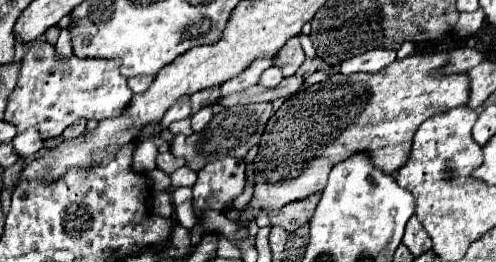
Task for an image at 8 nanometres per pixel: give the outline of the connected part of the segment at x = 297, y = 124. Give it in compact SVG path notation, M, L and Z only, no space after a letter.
M447 52L441 54L415 54L405 60L395 60L385 70L377 74L339 74L333 72L327 76L325 82L313 84L309 88L299 90L295 96L285 100L285 104L269 118L265 134L259 142L259 154L253 162L255 170L255 194L251 202L239 216L239 232L237 238L243 240L247 236L247 226L251 220L259 216L261 210L279 210L291 202L303 200L315 192L323 192L327 186L327 176L331 168L347 160L351 154L357 152L371 152L369 158L373 166L385 174L397 172L405 158L409 158L409 146L417 128L431 118L433 114L441 114L445 110L463 106L469 100L469 78L467 74L441 74L441 66L447 60Z

